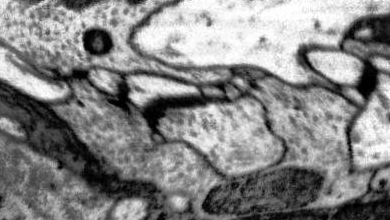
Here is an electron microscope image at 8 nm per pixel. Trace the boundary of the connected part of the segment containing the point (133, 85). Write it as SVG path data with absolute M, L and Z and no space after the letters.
M130 73L124 79L126 79L126 95L130 103L136 105L142 113L148 113L150 107L154 107L156 103L184 99L184 97L202 97L200 87L172 77Z

